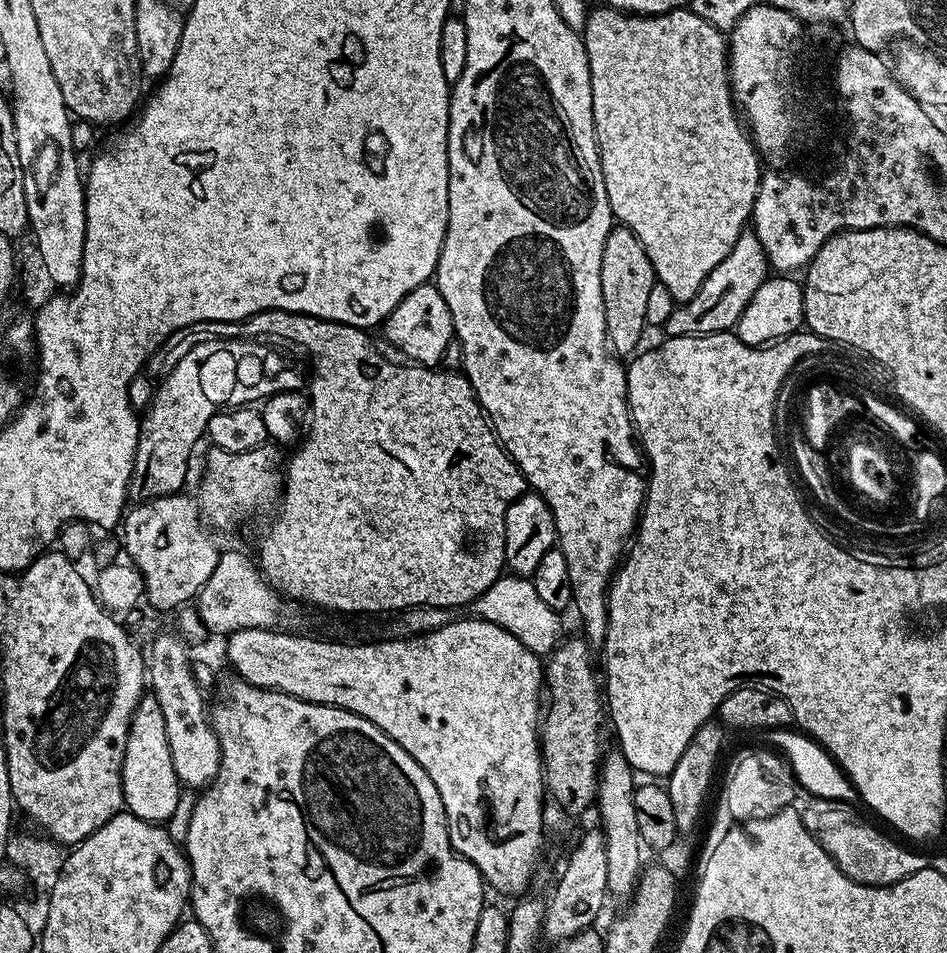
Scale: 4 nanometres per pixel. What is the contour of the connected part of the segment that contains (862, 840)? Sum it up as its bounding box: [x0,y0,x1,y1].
[794,794,926,888]

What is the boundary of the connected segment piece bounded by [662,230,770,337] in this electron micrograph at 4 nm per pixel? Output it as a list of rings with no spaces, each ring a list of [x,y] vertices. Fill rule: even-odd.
[[[746,230],[738,238],[734,250],[710,270],[706,282],[685,304],[677,306],[670,318],[662,325],[665,337],[669,336],[708,336],[712,332],[727,332],[735,329],[740,320],[742,310],[754,298],[754,292],[762,286],[764,280],[770,275],[770,265],[766,254],[762,250],[762,242],[758,242],[755,232]]]

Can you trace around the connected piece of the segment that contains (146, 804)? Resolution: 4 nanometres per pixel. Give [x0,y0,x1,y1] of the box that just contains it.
[120,694,182,822]

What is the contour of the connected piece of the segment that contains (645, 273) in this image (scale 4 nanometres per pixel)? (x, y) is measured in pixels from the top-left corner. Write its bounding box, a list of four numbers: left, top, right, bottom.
[602,227,657,357]

